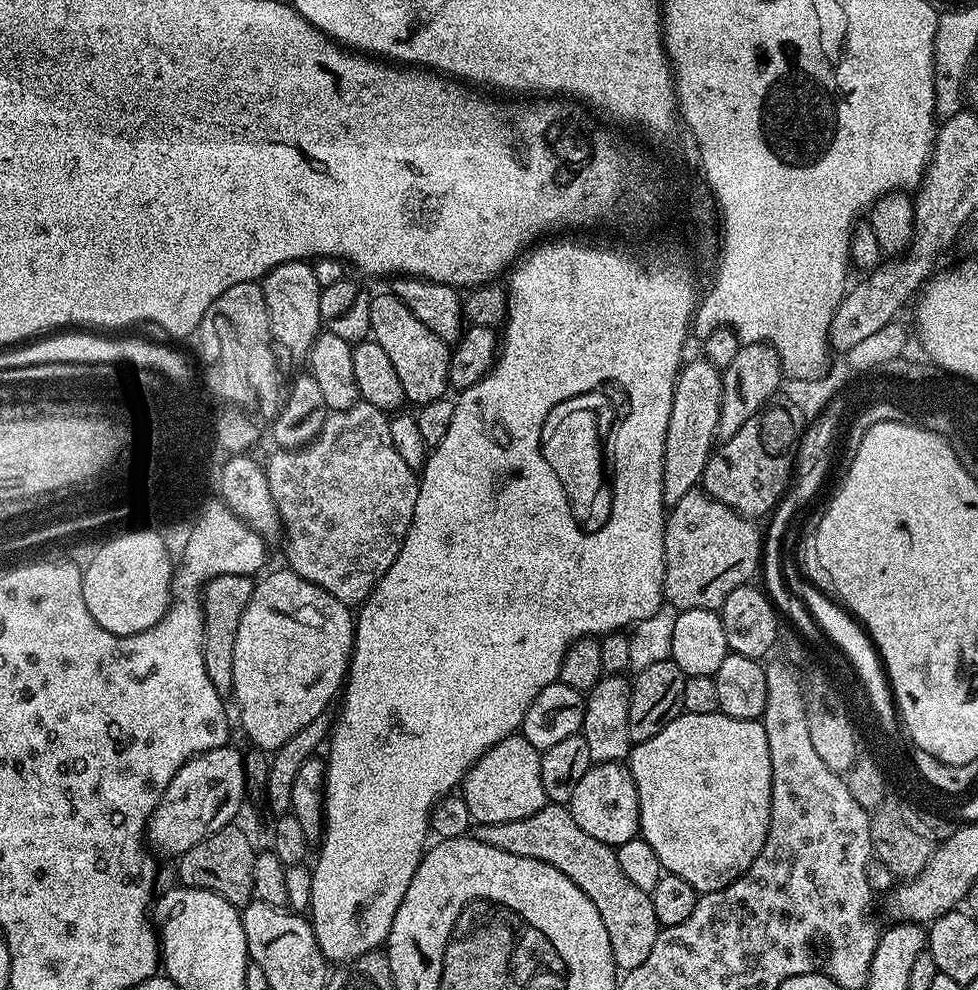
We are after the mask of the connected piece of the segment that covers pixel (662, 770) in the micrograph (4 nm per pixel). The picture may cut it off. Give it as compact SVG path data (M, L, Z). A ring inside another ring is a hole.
M721 711L711 712L710 714L684 712L679 716L675 716L662 730L658 730L658 734L654 734L654 738L633 747L630 753L630 771L638 790L641 825L653 824L654 827L660 828L658 851L661 866L671 875L690 882L690 886L694 886L697 893L717 892L726 886L730 886L739 876L743 876L744 871L754 862L754 858L758 858L758 854L766 842L766 834L770 826L770 806L772 805L770 746L766 742L766 730L760 720L730 718Z

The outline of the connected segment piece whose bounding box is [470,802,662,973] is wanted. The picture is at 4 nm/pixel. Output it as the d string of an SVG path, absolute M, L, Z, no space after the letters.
M549 802L542 810L538 810L538 814L530 814L514 822L476 824L471 829L470 835L473 840L486 842L486 846L506 850L506 854L518 854L522 858L538 858L538 862L546 862L554 866L554 870L562 870L562 874L566 874L566 878L570 878L570 882L574 882L574 886L578 886L578 890L582 890L582 894L586 894L586 898L590 898L590 902L598 906L598 914L606 926L606 934L610 934L614 962L621 973L642 966L642 962L650 958L650 950L654 950L654 942L662 927L654 914L651 895L638 890L638 886L634 886L634 882L626 878L626 873L618 866L615 847L598 842L598 838L590 838L590 834L586 834L586 830L582 830L582 826L574 822L571 811L565 805Z

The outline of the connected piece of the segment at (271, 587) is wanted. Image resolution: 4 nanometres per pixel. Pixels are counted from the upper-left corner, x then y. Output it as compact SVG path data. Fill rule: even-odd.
M291 570L283 571L272 573L269 571L255 581L250 602L246 606L246 610L242 610L242 622L238 622L238 638L234 642L232 696L234 701L236 700L237 710L240 711L240 728L248 735L248 740L252 743L249 745L253 749L263 750L268 754L275 753L276 749L281 748L286 742L290 742L290 738L294 738L294 734L298 734L298 730L310 726L310 722L314 722L329 711L327 709L328 703L332 699L334 699L333 701L337 699L348 674L348 661L352 659L352 638L354 635L354 616L353 613L348 613L351 612L349 605L342 603L338 598L334 598L334 594L322 590L322 586L314 586L314 582L306 582L306 578L302 578L298 573Z

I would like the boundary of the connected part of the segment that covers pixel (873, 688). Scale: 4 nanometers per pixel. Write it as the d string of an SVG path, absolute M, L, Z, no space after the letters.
M783 545L780 547L780 563L788 560L788 570L784 573L784 581L788 585L790 591L795 592L803 601L805 606L808 608L810 614L820 625L822 632L831 632L836 640L840 641L840 644L847 648L847 652L851 653L852 660L859 665L860 672L863 672L864 680L867 681L867 688L870 689L871 695L874 698L875 705L877 709L880 709L880 713L888 715L890 712L890 694L888 692L888 674L882 674L880 672L880 666L878 666L878 660L874 658L874 654L880 654L884 652L882 648L876 648L876 638L874 638L873 629L867 627L866 622L862 621L857 613L852 609L852 604L848 600L840 602L840 595L838 589L830 584L820 584L820 596L804 586L804 584L798 584L800 578L792 572L794 566L790 562L790 552L792 552L792 547L785 548Z

